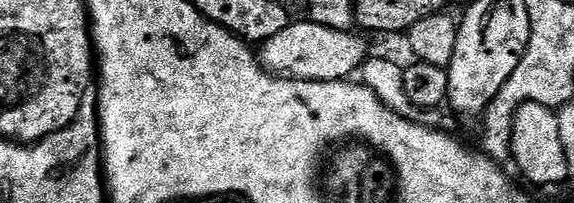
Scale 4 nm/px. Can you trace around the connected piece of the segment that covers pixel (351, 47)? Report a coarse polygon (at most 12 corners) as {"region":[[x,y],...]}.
{"region":[[291,21],[261,43],[275,76],[340,82],[368,57],[358,32]]}

